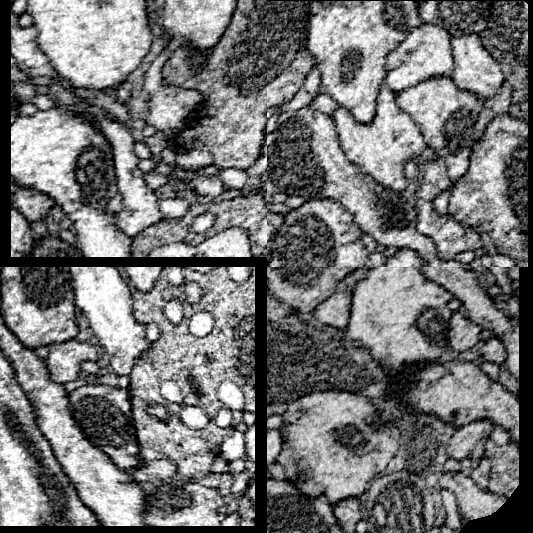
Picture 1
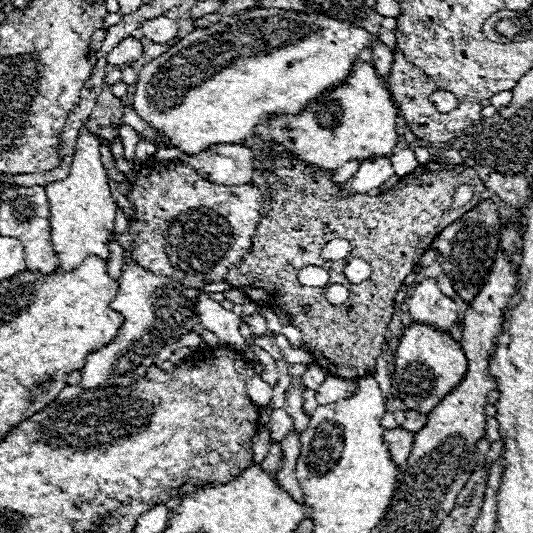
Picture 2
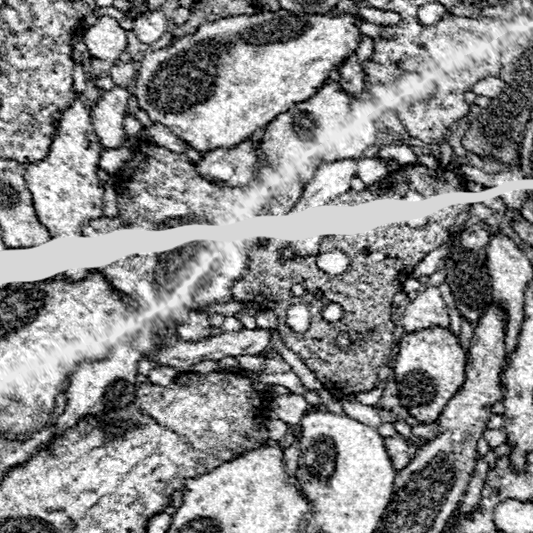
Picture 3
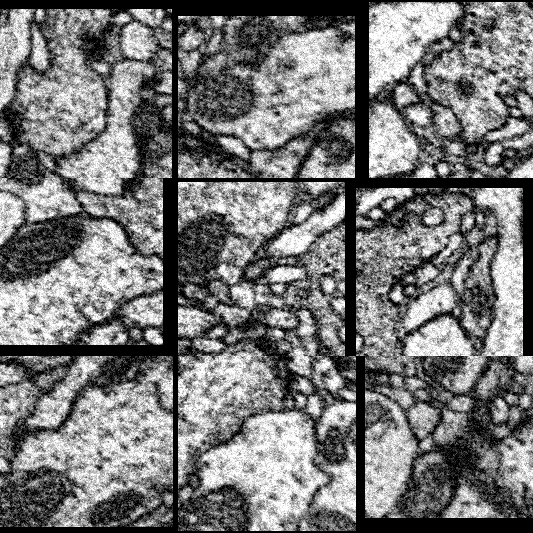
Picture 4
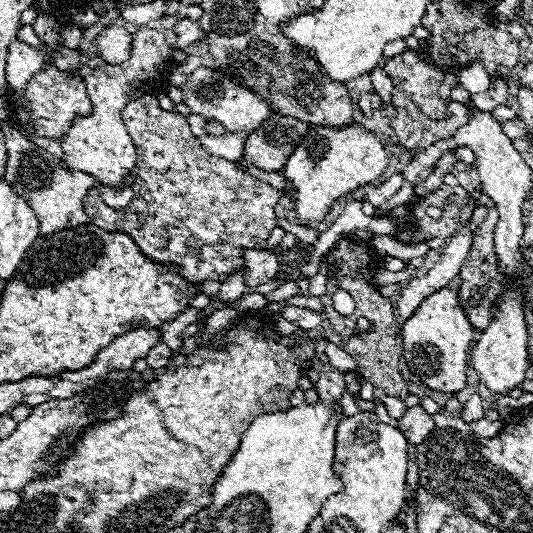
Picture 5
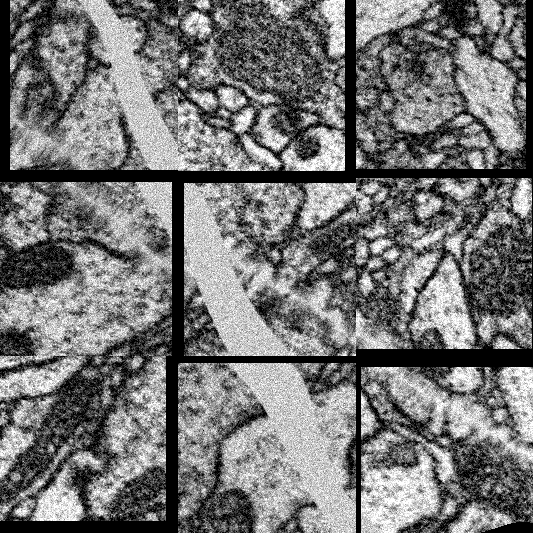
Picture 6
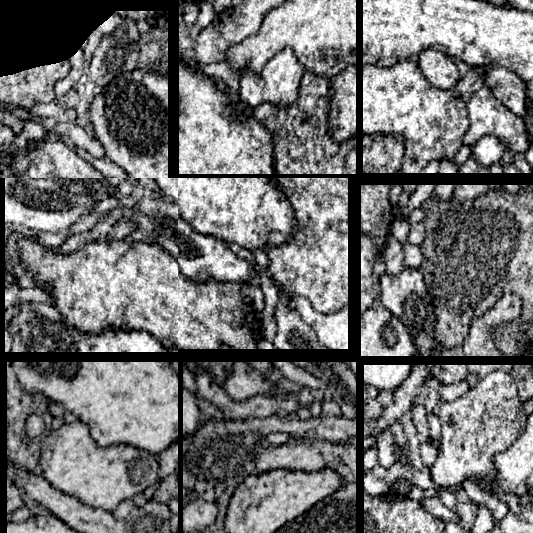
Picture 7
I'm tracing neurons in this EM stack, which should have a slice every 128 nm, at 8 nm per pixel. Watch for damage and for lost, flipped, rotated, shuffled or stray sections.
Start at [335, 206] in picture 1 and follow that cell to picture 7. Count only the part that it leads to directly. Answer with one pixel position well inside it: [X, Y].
[331, 186]

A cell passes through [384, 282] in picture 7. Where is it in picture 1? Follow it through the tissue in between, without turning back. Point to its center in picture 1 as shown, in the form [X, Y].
[333, 311]

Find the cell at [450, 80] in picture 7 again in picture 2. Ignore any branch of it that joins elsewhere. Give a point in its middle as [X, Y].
[124, 52]

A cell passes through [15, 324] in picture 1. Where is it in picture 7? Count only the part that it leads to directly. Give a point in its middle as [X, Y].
[261, 504]

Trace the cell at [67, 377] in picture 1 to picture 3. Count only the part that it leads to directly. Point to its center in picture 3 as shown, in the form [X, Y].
[429, 310]

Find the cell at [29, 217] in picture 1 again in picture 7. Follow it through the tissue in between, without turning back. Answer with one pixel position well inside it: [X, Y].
[195, 516]

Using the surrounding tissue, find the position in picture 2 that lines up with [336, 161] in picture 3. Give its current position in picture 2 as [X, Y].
[352, 177]

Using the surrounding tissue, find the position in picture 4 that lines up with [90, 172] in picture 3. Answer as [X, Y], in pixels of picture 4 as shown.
[121, 175]

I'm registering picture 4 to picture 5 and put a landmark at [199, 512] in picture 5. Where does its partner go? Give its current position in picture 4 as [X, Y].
[191, 490]

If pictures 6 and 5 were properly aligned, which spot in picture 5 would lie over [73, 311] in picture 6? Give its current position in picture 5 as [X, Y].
[103, 299]

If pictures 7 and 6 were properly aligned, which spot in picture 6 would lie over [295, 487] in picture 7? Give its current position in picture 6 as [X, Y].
[440, 290]

